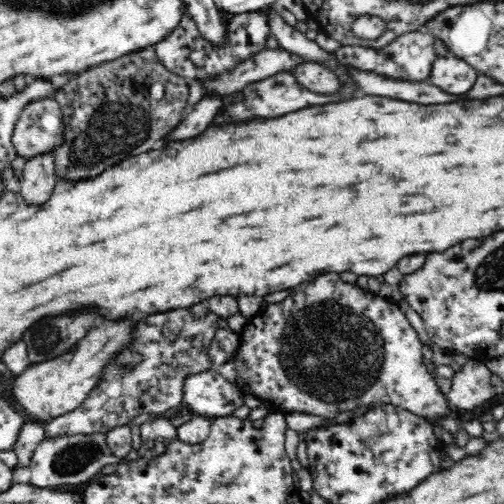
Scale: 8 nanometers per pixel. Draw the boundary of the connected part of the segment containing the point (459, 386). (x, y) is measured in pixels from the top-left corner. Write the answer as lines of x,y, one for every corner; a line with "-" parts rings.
468,359
451,380
451,390
445,396
449,405
464,410
473,410
478,405
494,398
498,394
489,383
491,373
485,364

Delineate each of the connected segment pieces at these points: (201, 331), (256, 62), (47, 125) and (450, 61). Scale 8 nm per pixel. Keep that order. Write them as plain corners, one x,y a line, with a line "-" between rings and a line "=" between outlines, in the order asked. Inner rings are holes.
202,304
164,314
152,314
138,320
132,341
122,347
102,370
100,382
76,410
57,416
44,425
45,436
60,434
106,434
113,428
128,425
140,414
160,415
184,401
184,381
189,376
212,370
209,351
219,329
219,316
=
266,49
237,64
229,73
224,73
217,79
206,79
204,83
207,92
225,97
241,91
250,82
278,74
280,70
292,71
292,68
300,62
304,62
304,58
286,49
=
52,97
28,102
13,130
12,142
17,154
28,159
60,146
61,116
58,101
=
454,56
437,57
433,62
428,82
454,94
470,90
476,82
478,72
466,61

